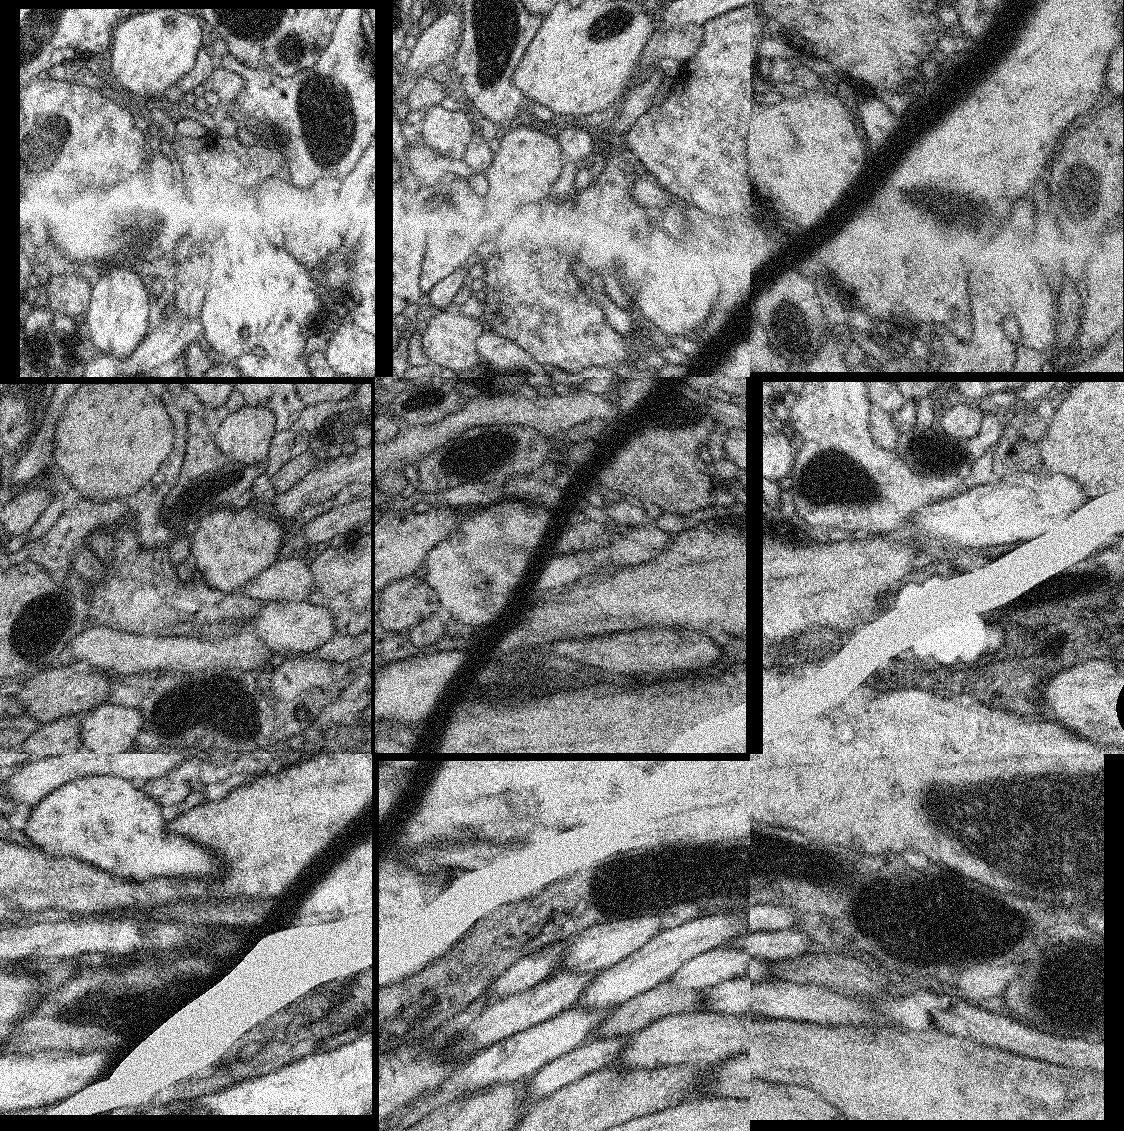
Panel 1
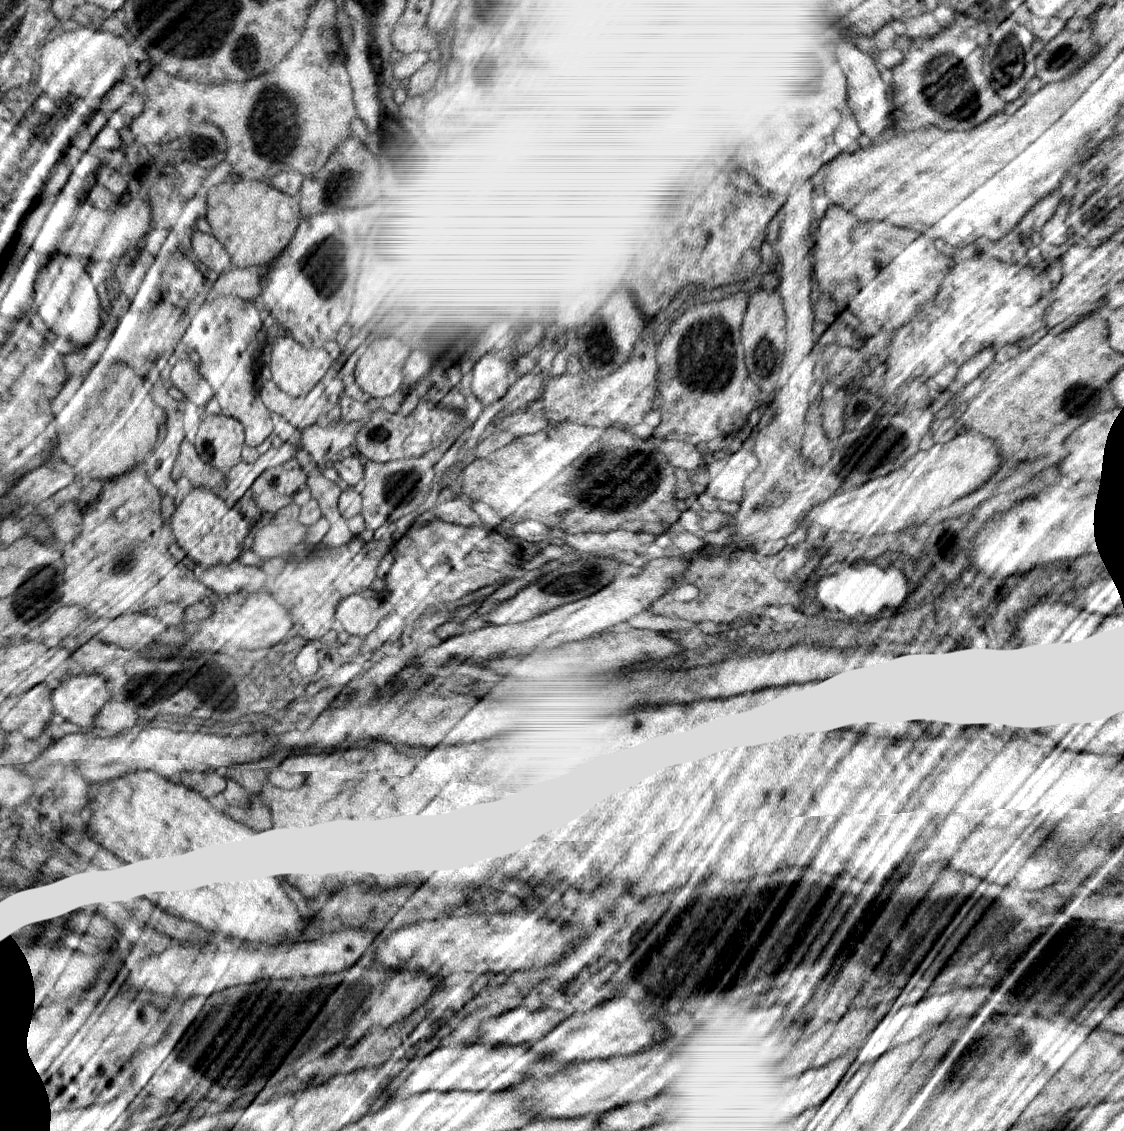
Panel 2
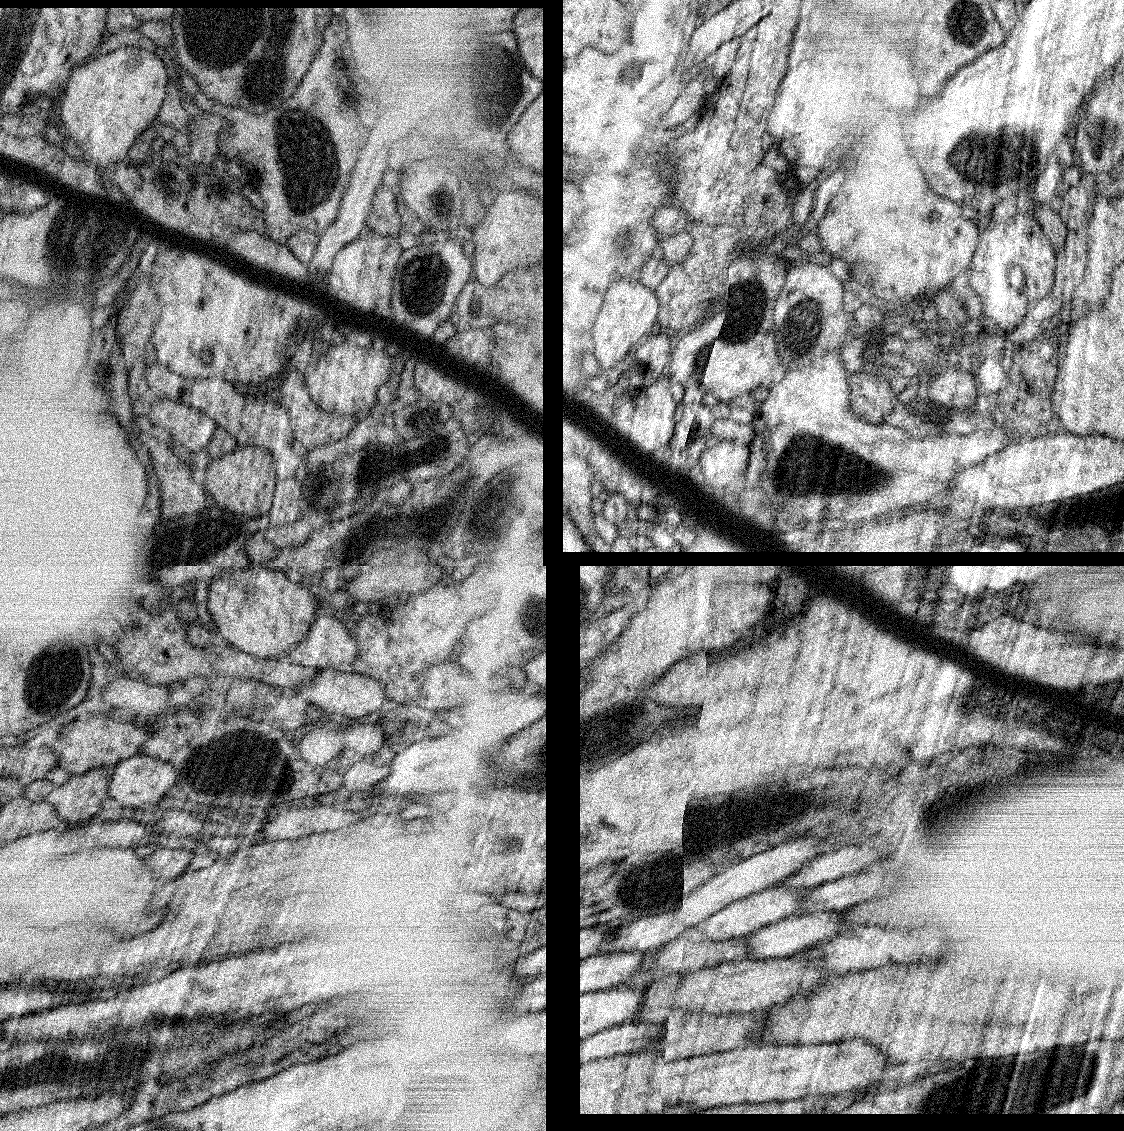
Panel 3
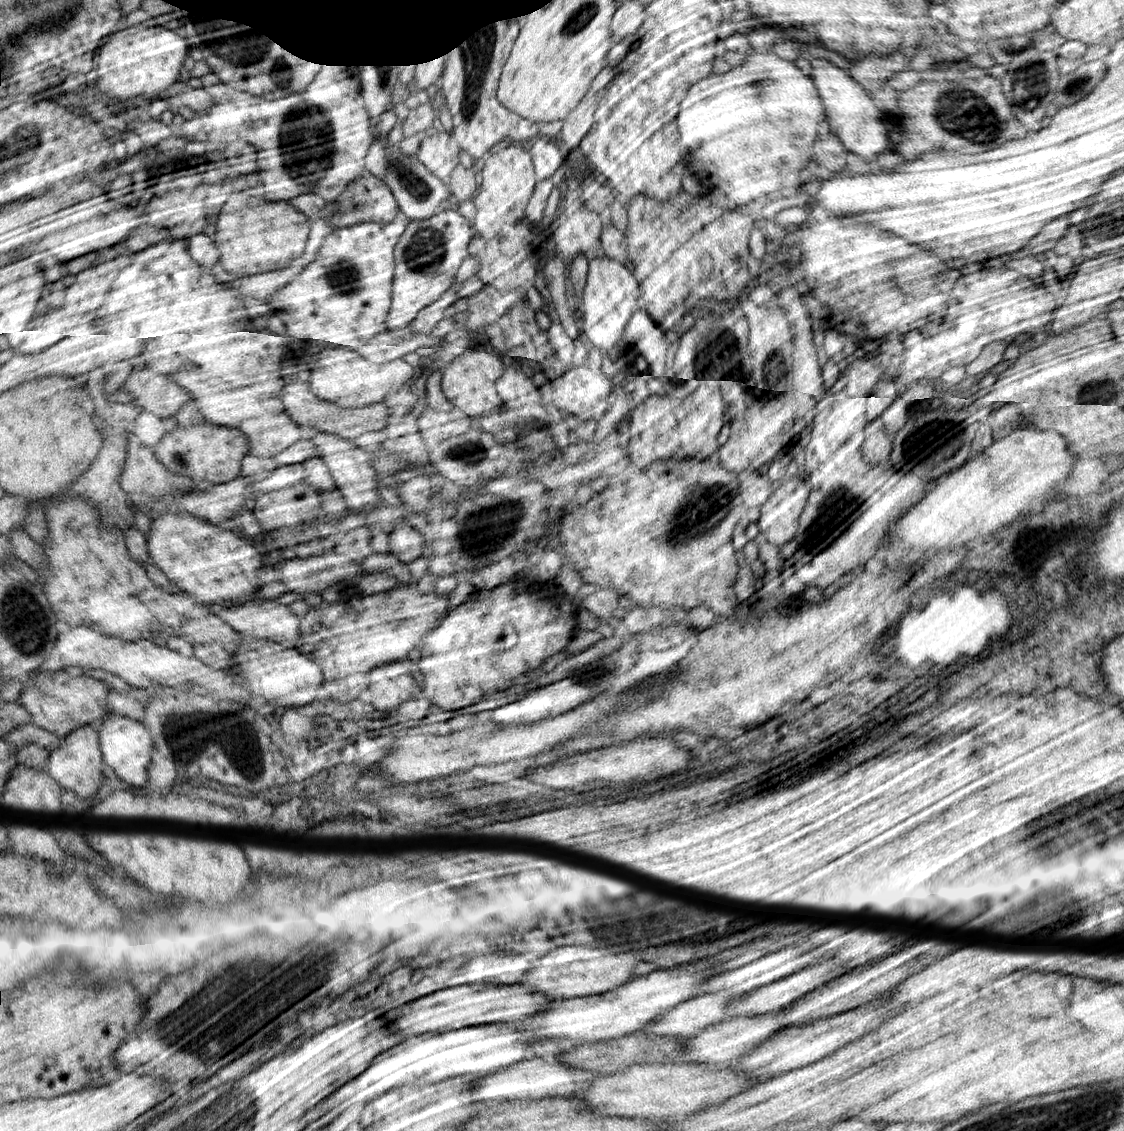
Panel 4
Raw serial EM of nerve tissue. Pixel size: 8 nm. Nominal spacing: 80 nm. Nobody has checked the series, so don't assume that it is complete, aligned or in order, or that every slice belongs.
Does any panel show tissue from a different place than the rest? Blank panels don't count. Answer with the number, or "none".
none

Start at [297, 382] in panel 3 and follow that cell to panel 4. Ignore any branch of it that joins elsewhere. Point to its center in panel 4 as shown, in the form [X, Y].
[313, 413]

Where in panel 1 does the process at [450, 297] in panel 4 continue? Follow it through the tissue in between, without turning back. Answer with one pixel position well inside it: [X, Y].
[442, 296]

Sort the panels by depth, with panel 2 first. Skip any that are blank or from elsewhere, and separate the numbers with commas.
2, 4, 1, 3

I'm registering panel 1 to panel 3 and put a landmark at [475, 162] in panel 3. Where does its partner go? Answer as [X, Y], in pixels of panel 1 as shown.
[483, 105]

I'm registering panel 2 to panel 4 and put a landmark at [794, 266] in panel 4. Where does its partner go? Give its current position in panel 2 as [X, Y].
[806, 251]

